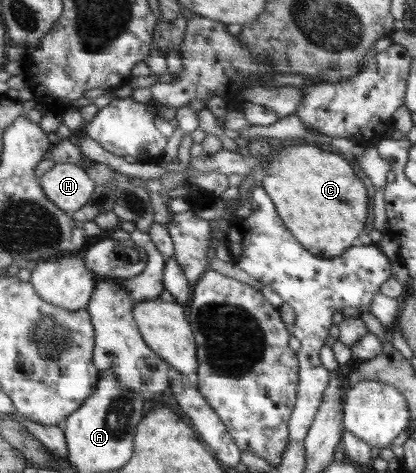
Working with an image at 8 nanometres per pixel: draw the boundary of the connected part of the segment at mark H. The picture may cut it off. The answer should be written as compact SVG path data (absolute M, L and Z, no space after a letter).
M56 163L39 180L48 200L70 214L88 203L95 189L84 167L72 163Z

